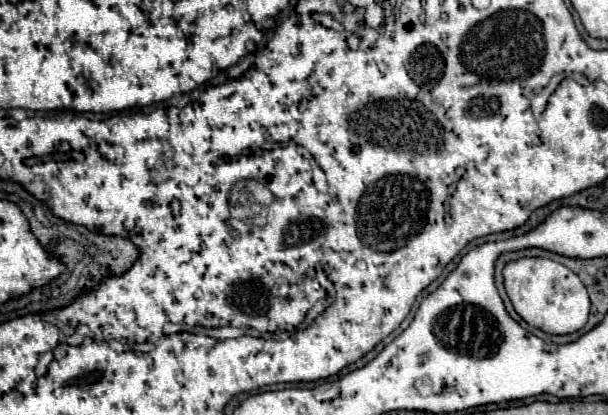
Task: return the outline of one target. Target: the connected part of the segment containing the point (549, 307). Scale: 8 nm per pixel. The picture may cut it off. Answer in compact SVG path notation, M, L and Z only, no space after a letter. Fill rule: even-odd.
M520 257L504 265L504 287L516 313L530 325L550 335L580 331L588 321L590 299L586 287L568 267L544 257Z

